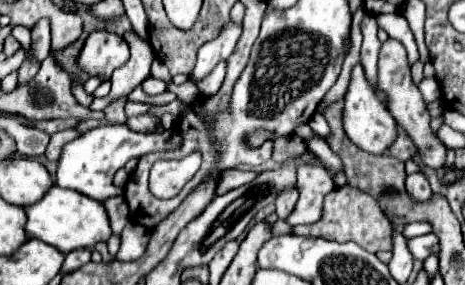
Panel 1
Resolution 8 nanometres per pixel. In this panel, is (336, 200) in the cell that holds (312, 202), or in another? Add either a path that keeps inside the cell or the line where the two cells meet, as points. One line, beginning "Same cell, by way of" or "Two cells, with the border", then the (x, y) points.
Two cells, with the border (293, 227), (297, 225), (313, 224), (314, 222), (317, 222), (322, 215), (324, 198), (334, 188), (337, 187)

